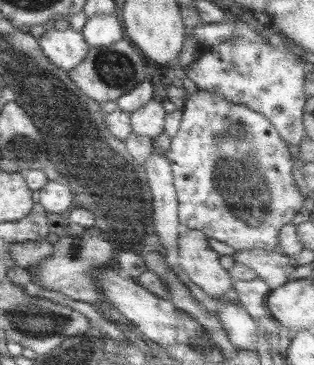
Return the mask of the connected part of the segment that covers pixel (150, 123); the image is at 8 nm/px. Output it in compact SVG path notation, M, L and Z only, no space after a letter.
M150 100L130 113L132 132L151 139L164 132L165 109L159 101Z

